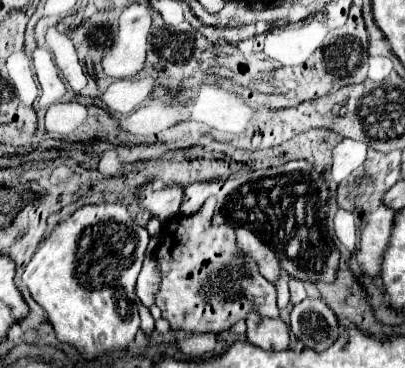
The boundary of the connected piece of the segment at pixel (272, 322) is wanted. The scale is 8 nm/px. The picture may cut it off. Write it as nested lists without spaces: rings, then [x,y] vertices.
[[[257,310],[247,314],[247,340],[263,350],[285,350],[289,346],[289,326],[281,318],[265,318]]]

